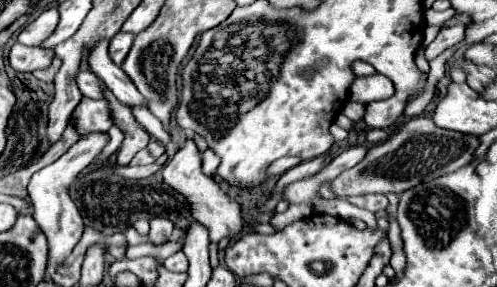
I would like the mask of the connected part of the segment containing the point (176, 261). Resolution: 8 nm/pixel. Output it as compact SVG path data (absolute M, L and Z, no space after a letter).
M178 251L178 253L170 255L168 259L164 259L164 267L168 271L186 271L188 269L188 259L182 251Z

